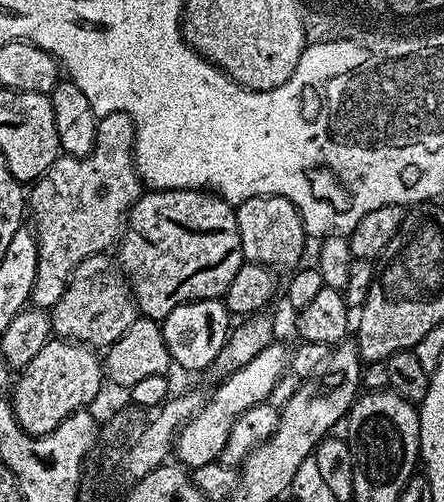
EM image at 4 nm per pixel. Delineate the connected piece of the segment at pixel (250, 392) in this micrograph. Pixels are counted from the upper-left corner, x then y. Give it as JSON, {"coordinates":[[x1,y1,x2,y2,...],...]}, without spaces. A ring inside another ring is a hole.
{"coordinates":[[273,341,257,353,252,361,226,376,211,397,208,396,194,418,187,422,180,431,175,446,178,462,191,471,200,468,201,465,216,462,228,443,229,433,232,432,232,427,239,419,239,415,257,404,266,402,273,391,273,386,288,372,289,368,290,350,279,344,279,341]]}

